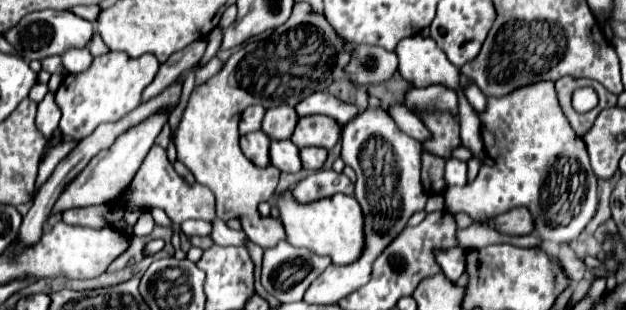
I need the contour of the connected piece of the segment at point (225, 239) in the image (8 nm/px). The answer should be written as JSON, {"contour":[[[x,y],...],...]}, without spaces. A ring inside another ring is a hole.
{"contour":[[[219,219],[213,221],[211,239],[215,241],[215,245],[235,245],[235,247],[245,247],[247,241],[249,241],[247,235],[243,235],[241,231],[231,229],[225,221],[219,221]]]}

